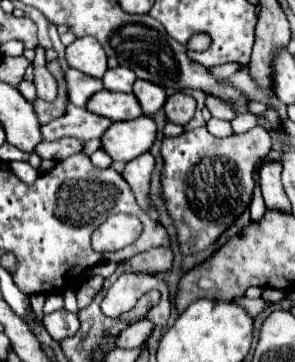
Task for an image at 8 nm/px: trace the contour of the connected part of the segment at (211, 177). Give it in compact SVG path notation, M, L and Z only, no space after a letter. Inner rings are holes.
M197 127L193 131L185 131L177 137L165 137L161 145L161 155L163 155L163 173L161 173L161 183L163 183L163 199L167 205L169 215L173 217L173 223L177 225L179 233L179 245L185 255L189 253L199 253L207 249L247 207L251 201L253 193L253 167L259 157L267 157L271 151L271 135L263 127L253 127L251 131L243 135L231 135L223 141L215 139L207 127Z

